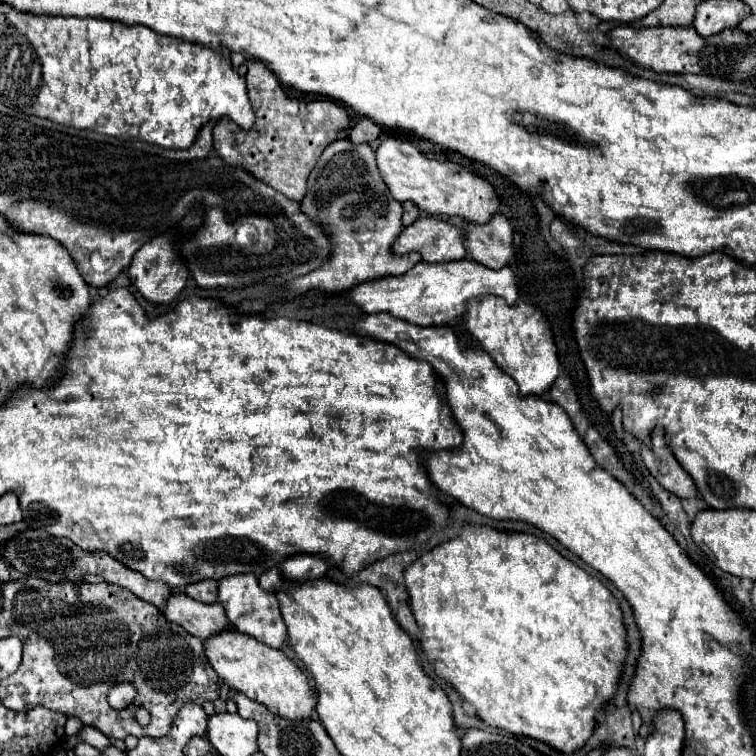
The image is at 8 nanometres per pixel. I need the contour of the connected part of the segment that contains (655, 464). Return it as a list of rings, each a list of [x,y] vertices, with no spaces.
[[[660,429],[654,435],[652,449],[642,447],[642,461],[644,461],[646,469],[652,473],[652,477],[672,495],[676,495],[680,499],[698,495],[698,489],[696,489],[692,477],[680,467],[680,463],[674,459],[674,455],[664,445]]]

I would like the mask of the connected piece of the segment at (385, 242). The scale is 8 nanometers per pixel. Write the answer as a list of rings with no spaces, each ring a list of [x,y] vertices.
[[[348,139],[330,143],[320,155],[312,175],[308,177],[308,191],[300,201],[304,215],[320,223],[330,241],[330,257],[312,273],[288,283],[288,297],[306,293],[308,289],[340,291],[358,283],[400,275],[422,261],[418,253],[396,255],[392,243],[402,233],[402,205],[388,195],[380,173],[376,171],[374,149],[366,143],[354,145]]]

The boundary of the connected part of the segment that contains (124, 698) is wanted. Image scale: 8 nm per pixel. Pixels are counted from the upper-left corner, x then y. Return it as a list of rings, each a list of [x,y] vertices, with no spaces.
[[[122,681],[122,683],[118,683],[110,689],[108,697],[112,697],[112,707],[114,709],[124,709],[136,699],[136,687],[130,681]]]

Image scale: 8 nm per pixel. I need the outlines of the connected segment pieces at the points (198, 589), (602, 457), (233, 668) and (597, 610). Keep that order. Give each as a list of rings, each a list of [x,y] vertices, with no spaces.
[[[204,579],[200,583],[192,583],[188,587],[184,587],[184,593],[196,601],[202,601],[202,603],[214,603],[216,601],[216,585],[218,581],[212,581],[212,579]]]
[[[588,429],[584,435],[584,443],[590,451],[590,455],[596,459],[596,463],[608,471],[612,477],[616,477],[622,483],[632,483],[632,475],[624,469],[624,465],[618,461],[616,453],[612,451],[612,447],[600,437],[600,433],[596,429]]]
[[[228,627],[226,631],[220,631],[210,639],[204,639],[204,655],[210,667],[220,677],[220,681],[232,687],[234,691],[244,693],[252,701],[264,703],[270,711],[286,719],[312,717],[312,709],[316,705],[312,697],[314,691],[306,675],[282,651],[270,649],[254,637],[244,635],[234,627]]]
[[[464,523],[462,533],[458,537],[436,545],[432,551],[420,555],[414,563],[410,563],[404,571],[404,581],[410,595],[410,609],[420,629],[422,653],[426,655],[434,673],[440,679],[448,681],[468,703],[472,703],[478,717],[486,725],[500,727],[512,735],[526,735],[526,737],[540,739],[564,753],[572,753],[586,743],[586,739],[594,729],[594,713],[596,709],[604,707],[612,699],[626,657],[626,631],[622,625],[622,611],[616,599],[612,597],[612,593],[602,585],[600,579],[576,567],[572,561],[562,557],[552,545],[548,545],[544,539],[532,533],[506,533],[506,531],[496,531],[488,525]]]

